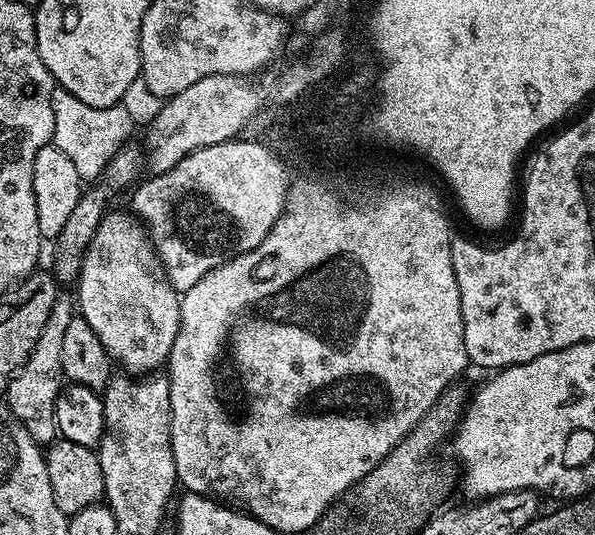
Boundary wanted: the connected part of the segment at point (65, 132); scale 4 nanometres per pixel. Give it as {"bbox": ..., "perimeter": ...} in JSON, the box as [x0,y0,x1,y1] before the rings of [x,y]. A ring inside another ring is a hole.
{"bbox":[51,88,133,182],"perimeter":[[[54,88],[55,129],[51,144],[59,151],[63,151],[67,159],[71,159],[75,171],[79,171],[82,182],[96,182],[102,176],[109,160],[130,140],[129,132],[133,129],[133,117],[123,106],[124,104],[114,103],[111,107],[95,107],[75,99],[75,95],[71,95],[66,89]]]}

